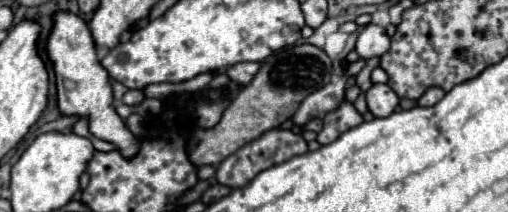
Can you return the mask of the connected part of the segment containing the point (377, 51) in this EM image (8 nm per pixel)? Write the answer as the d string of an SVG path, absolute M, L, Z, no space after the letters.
M370 22L360 30L356 44L356 52L360 54L360 58L368 60L372 56L382 56L388 48L390 48L390 36L382 26Z

